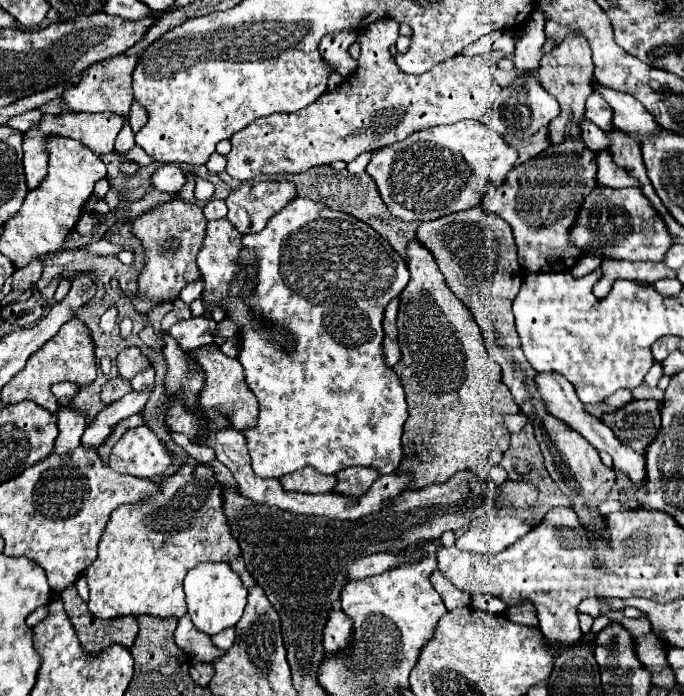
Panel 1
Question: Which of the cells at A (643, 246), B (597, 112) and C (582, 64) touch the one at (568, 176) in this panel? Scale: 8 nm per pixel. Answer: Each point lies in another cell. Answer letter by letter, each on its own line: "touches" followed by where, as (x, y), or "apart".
A: touches (573, 222)
B: apart
C: touches (566, 140)

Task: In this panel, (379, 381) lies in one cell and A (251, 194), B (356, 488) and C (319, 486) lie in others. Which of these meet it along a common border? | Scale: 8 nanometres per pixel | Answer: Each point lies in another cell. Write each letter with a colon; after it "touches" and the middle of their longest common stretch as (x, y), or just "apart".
A: touches (271, 217)
B: touches (360, 465)
C: touches (308, 465)

